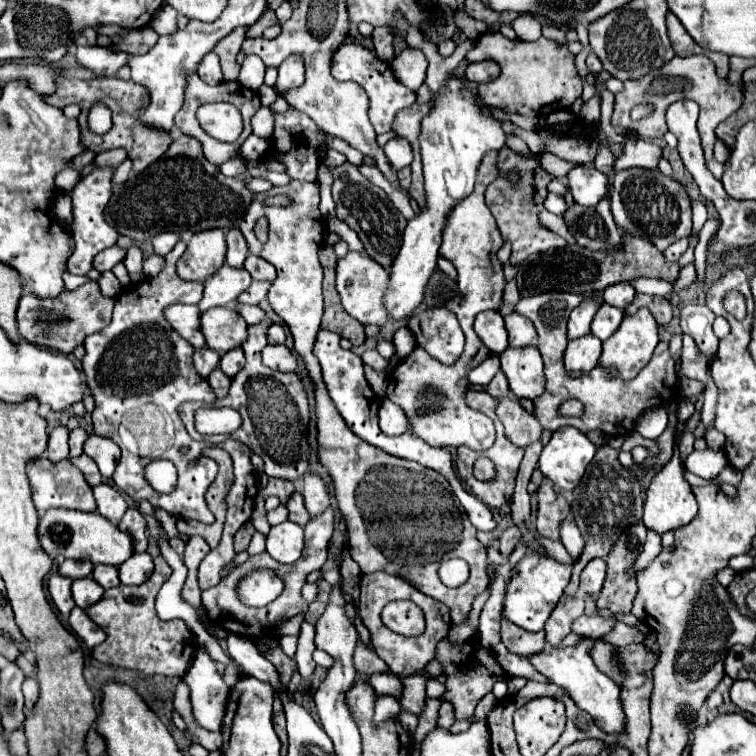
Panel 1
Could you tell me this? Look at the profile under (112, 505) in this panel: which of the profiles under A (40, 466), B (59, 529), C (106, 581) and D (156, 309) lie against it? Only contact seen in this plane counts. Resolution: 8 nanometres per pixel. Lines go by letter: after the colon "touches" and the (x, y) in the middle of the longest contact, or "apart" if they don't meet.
A: touches (94, 498)
B: touches (107, 518)
C: apart
D: touches (121, 492)

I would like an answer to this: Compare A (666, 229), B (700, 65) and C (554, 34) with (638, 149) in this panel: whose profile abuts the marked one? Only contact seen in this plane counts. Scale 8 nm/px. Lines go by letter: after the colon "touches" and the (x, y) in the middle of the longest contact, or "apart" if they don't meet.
A: touches (636, 166)
B: touches (642, 138)
C: apart

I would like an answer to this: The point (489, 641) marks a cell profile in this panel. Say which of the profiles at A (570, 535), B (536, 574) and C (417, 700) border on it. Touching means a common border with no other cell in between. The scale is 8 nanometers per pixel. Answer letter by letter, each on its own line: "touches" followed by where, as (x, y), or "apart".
A: apart
B: touches (501, 601)
C: apart

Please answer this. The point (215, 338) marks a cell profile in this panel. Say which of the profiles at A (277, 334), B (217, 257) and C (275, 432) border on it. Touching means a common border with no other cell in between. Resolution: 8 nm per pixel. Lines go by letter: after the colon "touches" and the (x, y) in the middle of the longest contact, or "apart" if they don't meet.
A: apart
B: apart
C: touches (247, 336)

